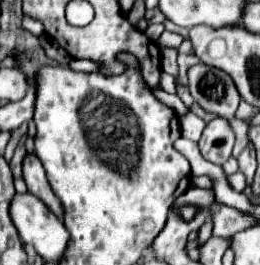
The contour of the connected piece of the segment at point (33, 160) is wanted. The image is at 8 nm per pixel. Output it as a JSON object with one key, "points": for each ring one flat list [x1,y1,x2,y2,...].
{"points":[[27,153,25,159,23,159,23,179,27,183,29,193,39,197,61,219,61,215,63,215,61,203,55,197,55,193,51,191,51,185,47,181,45,169,43,169,43,165,41,165,41,161,39,161,39,157,35,153]]}

